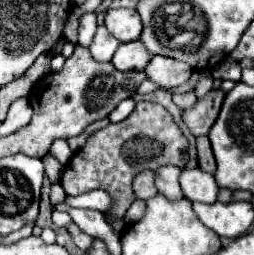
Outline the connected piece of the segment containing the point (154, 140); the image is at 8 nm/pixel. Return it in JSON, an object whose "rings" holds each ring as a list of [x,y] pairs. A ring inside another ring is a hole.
{"rings":[[[139,101],[127,119],[119,123],[109,123],[105,129],[93,133],[87,139],[87,145],[81,151],[77,151],[65,167],[61,175],[61,185],[67,195],[81,195],[91,189],[109,191],[117,205],[111,211],[107,211],[107,215],[123,217],[129,205],[133,203],[131,183],[135,175],[147,169],[157,171],[165,165],[175,165],[183,169],[189,161],[187,147],[187,137],[181,133],[179,125],[173,121],[171,113],[163,105]]]}

